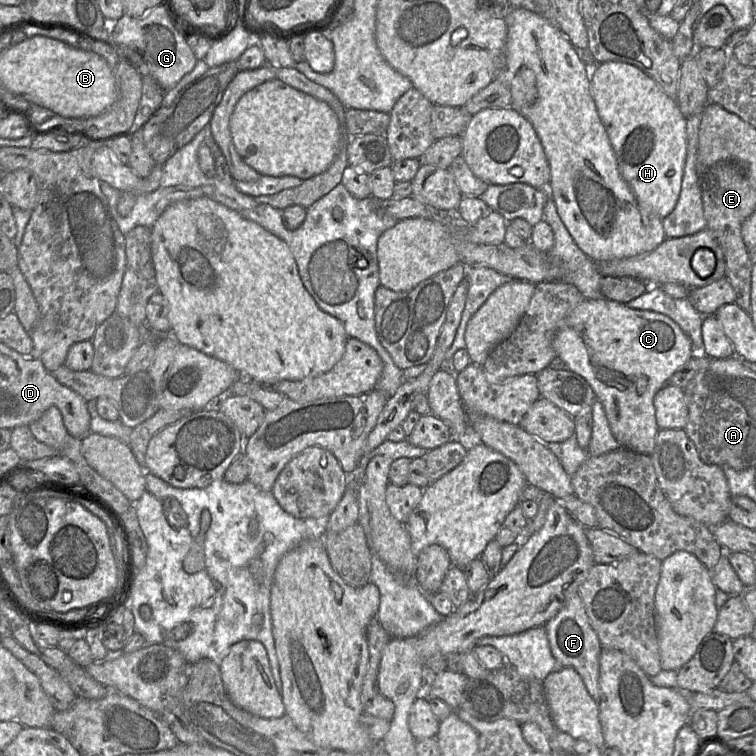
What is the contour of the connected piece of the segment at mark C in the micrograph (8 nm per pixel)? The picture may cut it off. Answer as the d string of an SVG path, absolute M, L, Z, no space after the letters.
M606 298L584 299L563 321L562 326L554 336L553 348L556 357L566 364L567 369L583 377L592 387L596 400L600 401L604 407L612 434L621 447L650 456L655 448L656 436L659 431L655 417L654 397L669 382L671 376L693 357L692 342L679 325L663 314L649 310L634 310L626 304Z

